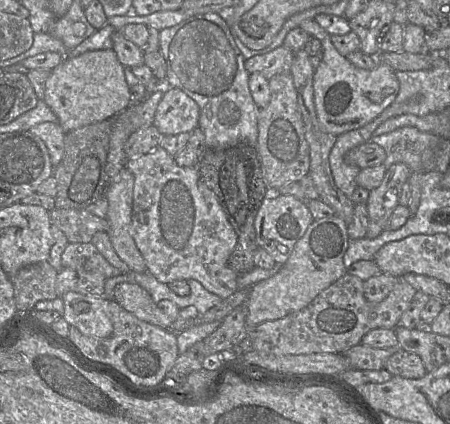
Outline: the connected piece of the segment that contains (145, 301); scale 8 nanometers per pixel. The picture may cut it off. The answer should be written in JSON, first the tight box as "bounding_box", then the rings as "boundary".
{"bounding_box":[114,282,174,329],"boundary":[[[125,282],[117,285],[114,289],[114,300],[141,321],[154,326],[170,329],[174,322],[158,309],[150,294],[136,283]]]}

